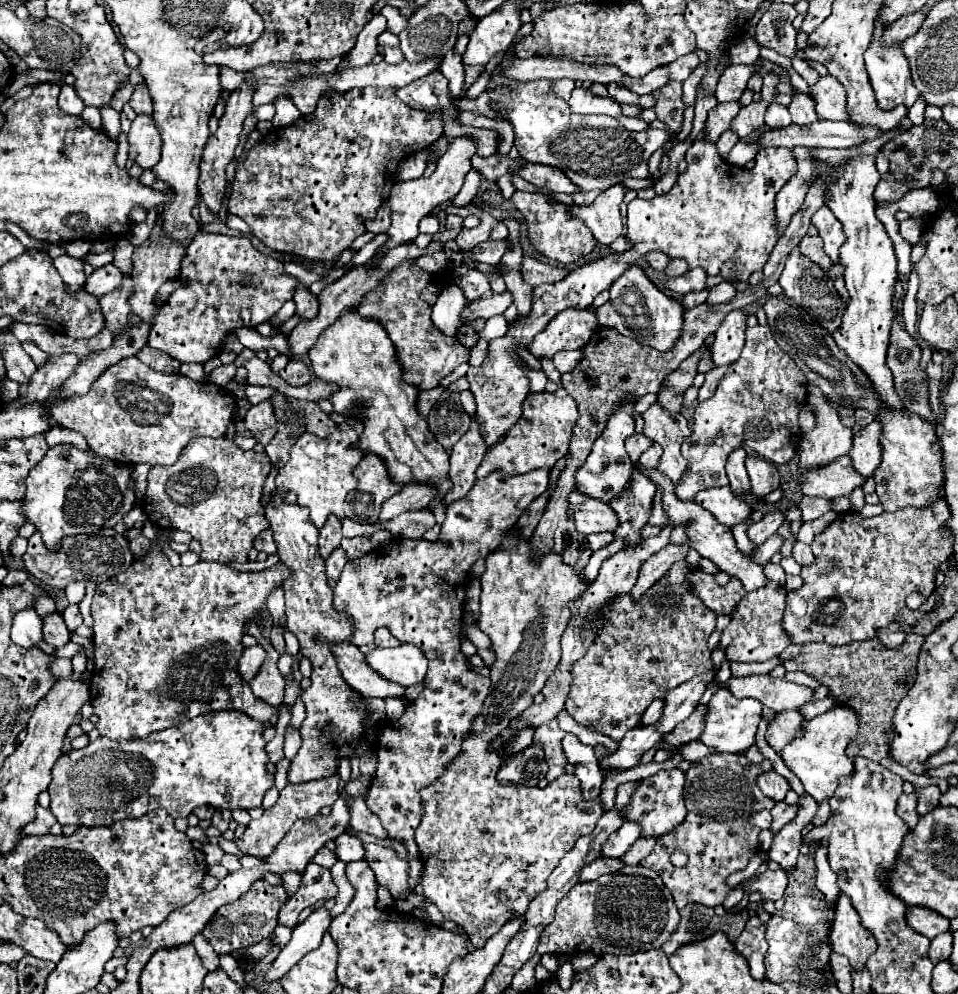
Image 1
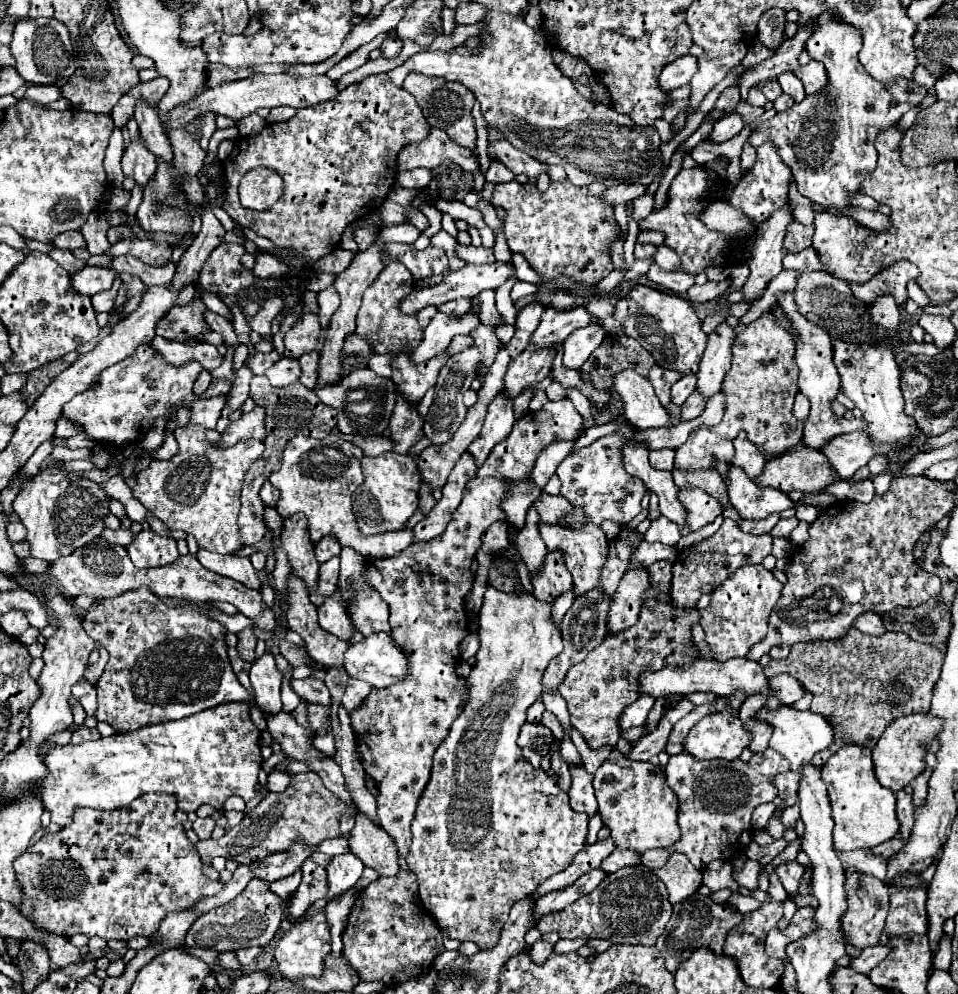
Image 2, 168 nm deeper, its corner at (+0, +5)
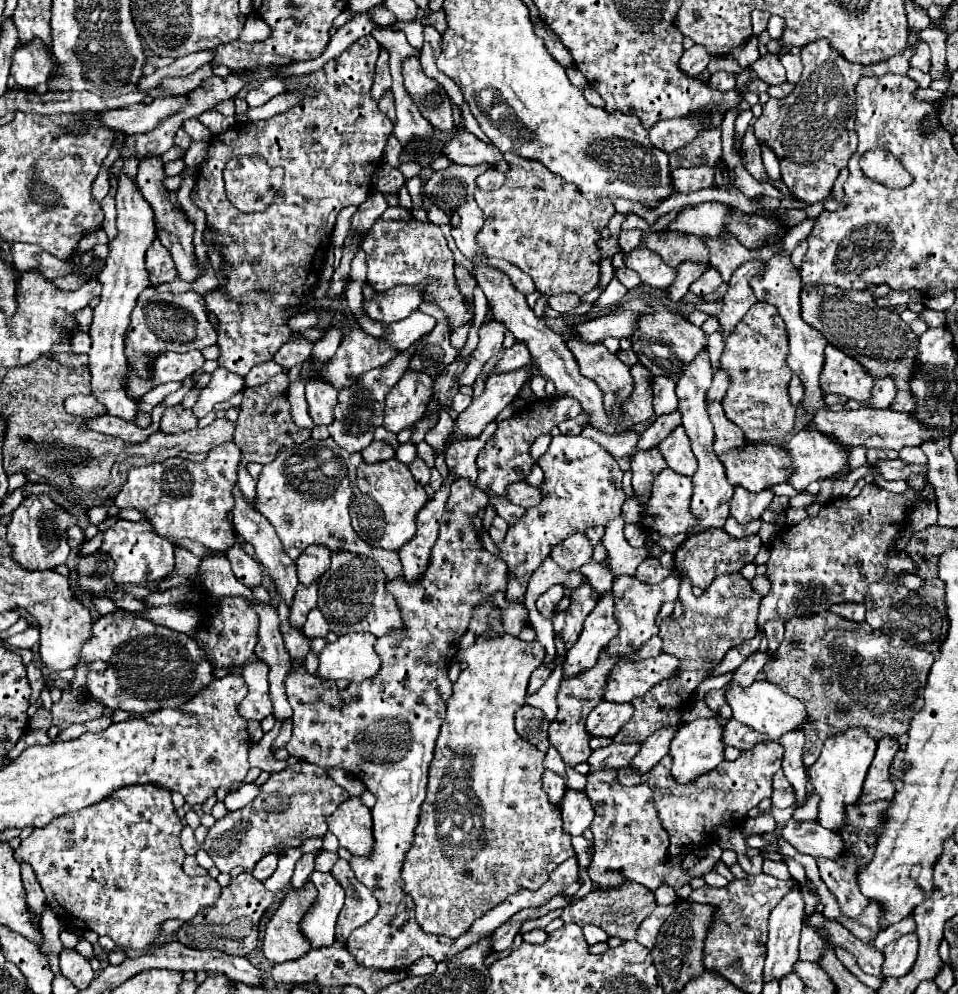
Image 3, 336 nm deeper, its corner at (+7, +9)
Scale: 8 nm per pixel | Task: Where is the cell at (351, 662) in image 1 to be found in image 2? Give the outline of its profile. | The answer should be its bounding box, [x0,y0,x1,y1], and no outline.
[288,577,350,669]

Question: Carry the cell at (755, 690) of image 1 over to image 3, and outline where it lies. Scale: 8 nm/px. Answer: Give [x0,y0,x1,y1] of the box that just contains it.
[603,653,679,703]

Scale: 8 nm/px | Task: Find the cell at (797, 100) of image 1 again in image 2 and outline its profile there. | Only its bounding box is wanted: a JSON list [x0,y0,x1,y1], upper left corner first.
[778,73,806,103]

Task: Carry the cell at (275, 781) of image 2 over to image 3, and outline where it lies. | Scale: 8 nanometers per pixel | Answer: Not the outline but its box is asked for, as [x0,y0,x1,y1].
[223,783,259,811]

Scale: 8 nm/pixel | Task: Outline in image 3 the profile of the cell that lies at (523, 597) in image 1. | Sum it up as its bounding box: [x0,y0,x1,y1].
[401,635,573,937]

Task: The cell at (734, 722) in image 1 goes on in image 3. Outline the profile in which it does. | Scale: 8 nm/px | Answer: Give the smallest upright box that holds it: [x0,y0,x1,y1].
[669,719,725,783]

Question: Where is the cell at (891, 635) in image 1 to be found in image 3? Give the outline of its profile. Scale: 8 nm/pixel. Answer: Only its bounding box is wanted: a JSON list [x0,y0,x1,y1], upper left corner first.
[831,603,865,621]

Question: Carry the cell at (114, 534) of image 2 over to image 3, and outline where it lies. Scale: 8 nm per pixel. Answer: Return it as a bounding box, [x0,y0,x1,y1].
[65,525,85,549]

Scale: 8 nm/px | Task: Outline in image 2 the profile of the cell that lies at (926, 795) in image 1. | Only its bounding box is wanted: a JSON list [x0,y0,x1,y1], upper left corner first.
[910,769,932,807]

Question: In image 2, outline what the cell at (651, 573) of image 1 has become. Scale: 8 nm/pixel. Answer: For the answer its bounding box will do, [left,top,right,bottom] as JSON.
[608,565,650,633]

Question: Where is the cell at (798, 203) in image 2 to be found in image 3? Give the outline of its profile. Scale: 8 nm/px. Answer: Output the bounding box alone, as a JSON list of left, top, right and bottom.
[761,143,781,179]

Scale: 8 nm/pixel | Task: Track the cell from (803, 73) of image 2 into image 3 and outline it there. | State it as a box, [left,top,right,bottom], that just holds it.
[779,53,803,83]

